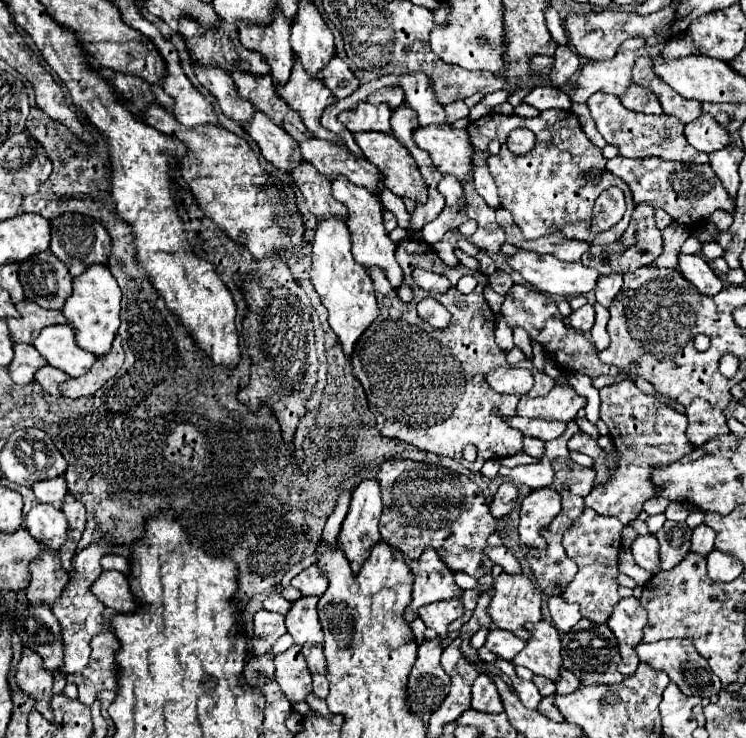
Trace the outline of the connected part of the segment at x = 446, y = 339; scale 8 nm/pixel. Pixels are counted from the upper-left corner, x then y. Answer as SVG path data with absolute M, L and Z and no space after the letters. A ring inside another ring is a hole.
M399 247L397 261L405 275L403 283L413 287L413 295L415 267L445 275L451 281L451 289L445 295L431 297L435 297L451 315L455 315L455 325L449 325L445 329L423 325L423 319L417 315L415 305L429 295L415 295L413 301L405 305L397 299L397 291L391 289L383 271L375 267L369 269L381 315L355 345L351 365L365 389L367 403L377 417L379 431L385 437L407 441L421 451L451 457L463 463L469 471L479 471L487 459L503 459L521 453L523 433L509 427L503 417L491 415L493 407L499 407L505 417L515 417L515 409L521 397L495 393L485 381L485 373L489 369L507 365L505 351L497 347L493 337L495 313L483 311L487 305L483 297L483 289L489 283L487 277L463 265L459 265L457 269L449 269L433 251L409 253L405 247ZM463 275L473 275L477 279L477 287L469 295L461 295L455 287L455 283ZM469 443L479 449L479 457L475 463L467 463L461 453L463 447Z

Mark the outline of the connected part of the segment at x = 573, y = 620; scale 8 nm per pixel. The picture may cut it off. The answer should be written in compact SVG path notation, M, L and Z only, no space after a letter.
M551 597L549 599L549 613L551 613L555 629L559 629L563 633L571 631L573 625L577 625L577 621L581 619L579 605L577 603L567 603L561 597Z

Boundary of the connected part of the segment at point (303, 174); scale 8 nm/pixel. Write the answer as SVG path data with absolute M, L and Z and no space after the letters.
M303 163L293 169L293 183L301 189L307 209L317 217L317 221L323 221L327 217L339 217L347 219L347 207L343 203L335 201L331 195L331 181L315 171L311 163Z

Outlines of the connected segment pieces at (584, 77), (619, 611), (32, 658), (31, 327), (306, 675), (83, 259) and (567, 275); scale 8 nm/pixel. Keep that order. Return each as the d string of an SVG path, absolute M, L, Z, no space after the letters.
M668 42L654 47L641 47L637 51L619 49L615 59L585 63L577 77L577 87L569 93L571 103L585 103L597 91L621 95L631 85L631 69L639 57L655 57L660 55Z
M635 597L621 599L615 605L613 615L609 619L609 627L619 643L619 653L621 653L619 671L623 671L625 677L633 675L639 665L635 647L641 643L645 625L647 625L647 611Z
M29 647L21 649L21 659L15 665L15 681L23 693L35 699L35 709L43 717L53 721L53 715L49 709L49 701L53 697L51 693L53 675L45 671L39 655L35 655L35 651L31 651Z
M23 299L21 303L17 303L15 309L19 311L21 317L19 319L7 319L13 343L33 343L43 327L67 323L67 319L63 317L61 311L43 309L35 303L31 303L29 299Z
M291 645L285 653L275 655L275 667L277 683L287 695L287 699L293 703L305 701L311 693L311 671L307 671L301 647Z
M65 213L55 221L51 221L51 253L57 255L69 267L69 273L73 277L77 277L95 263L103 263L103 265L107 263L111 253L111 237L97 219L79 213Z
M519 249L513 257L505 257L505 261L523 275L523 279L527 283L531 283L537 291L541 293L551 293L551 295L561 295L565 299L573 297L573 295L585 295L589 291L595 289L597 281L599 281L599 271L591 271L591 267L585 267L583 263L565 263L559 261L553 255L539 255L539 253L531 253L531 251L523 251Z

